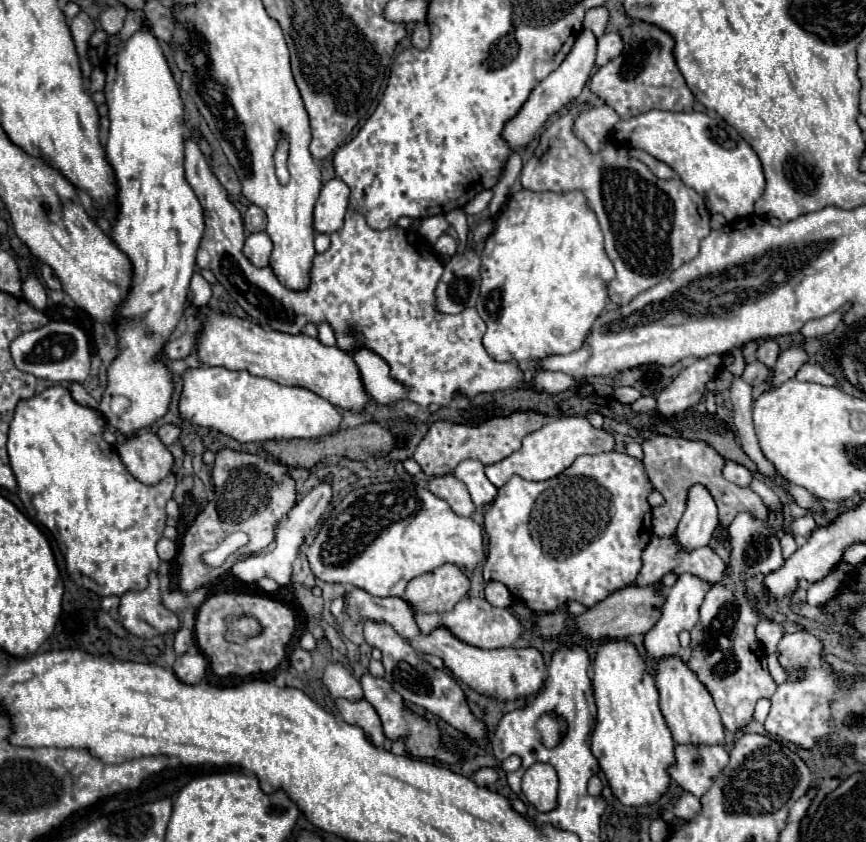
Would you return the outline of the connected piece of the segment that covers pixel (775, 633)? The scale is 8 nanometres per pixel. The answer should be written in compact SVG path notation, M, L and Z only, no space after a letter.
M759 623L757 625L757 639L763 643L763 649L767 653L775 653L777 651L777 643L781 639L781 635L785 631L795 631L795 629L801 629L801 627L783 627L779 623Z

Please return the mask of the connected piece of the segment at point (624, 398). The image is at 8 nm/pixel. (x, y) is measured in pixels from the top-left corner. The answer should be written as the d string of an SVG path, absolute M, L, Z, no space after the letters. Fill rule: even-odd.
M617 387L615 391L613 391L613 397L617 399L617 401L621 401L621 403L633 403L633 401L637 401L639 397L641 397L641 393L639 391L635 391L633 387Z

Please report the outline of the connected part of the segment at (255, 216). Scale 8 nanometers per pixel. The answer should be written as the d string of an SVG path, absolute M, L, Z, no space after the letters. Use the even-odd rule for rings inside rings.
M249 205L245 217L243 217L243 223L245 223L245 229L251 231L251 233L257 233L257 231L263 231L265 225L267 225L267 217L263 213L261 207L257 205Z

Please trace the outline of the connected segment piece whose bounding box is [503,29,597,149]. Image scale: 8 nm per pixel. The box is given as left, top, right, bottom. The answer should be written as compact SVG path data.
M583 29L573 45L573 49L569 51L569 55L565 57L565 61L547 77L543 79L531 93L531 97L527 99L527 103L523 105L523 109L517 113L517 117L513 117L505 129L503 129L503 139L511 145L511 149L521 149L527 147L533 139L533 135L541 129L541 125L559 109L563 109L565 105L569 105L573 99L579 97L581 89L585 87L591 67L595 65L595 55L597 55L597 37L593 35L591 29Z

